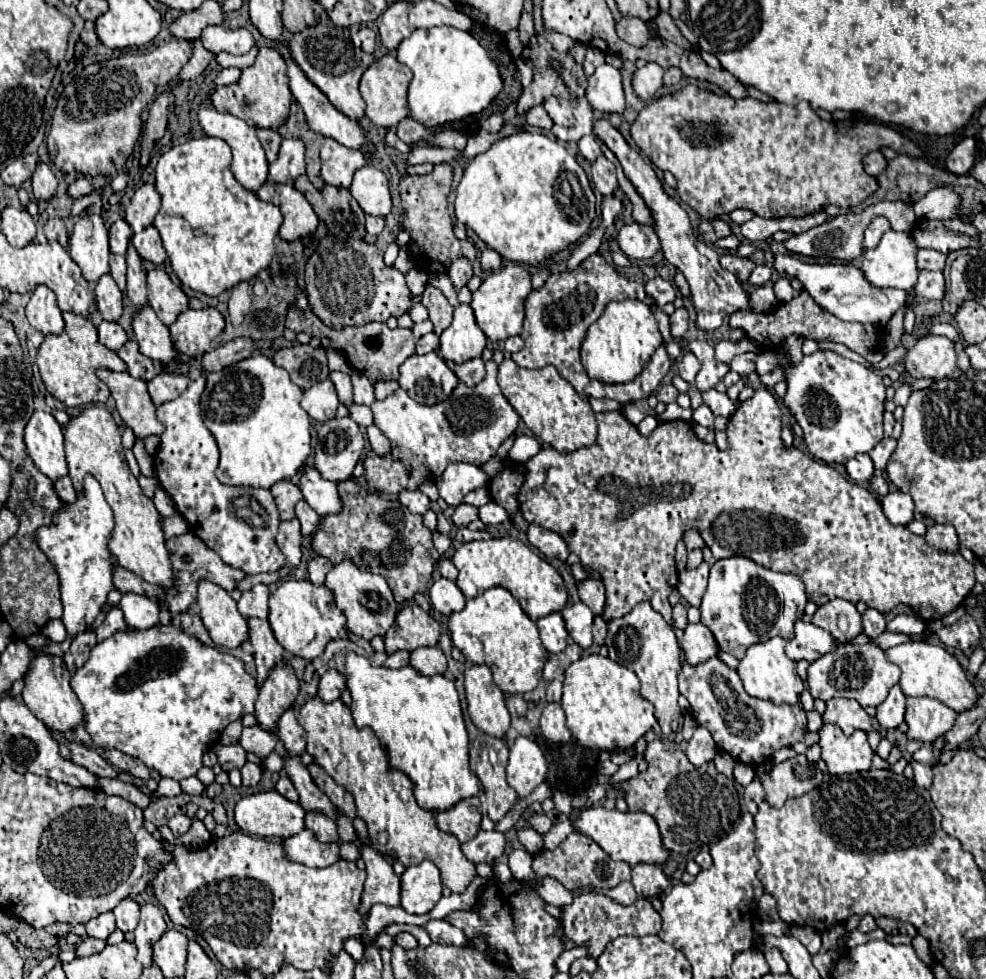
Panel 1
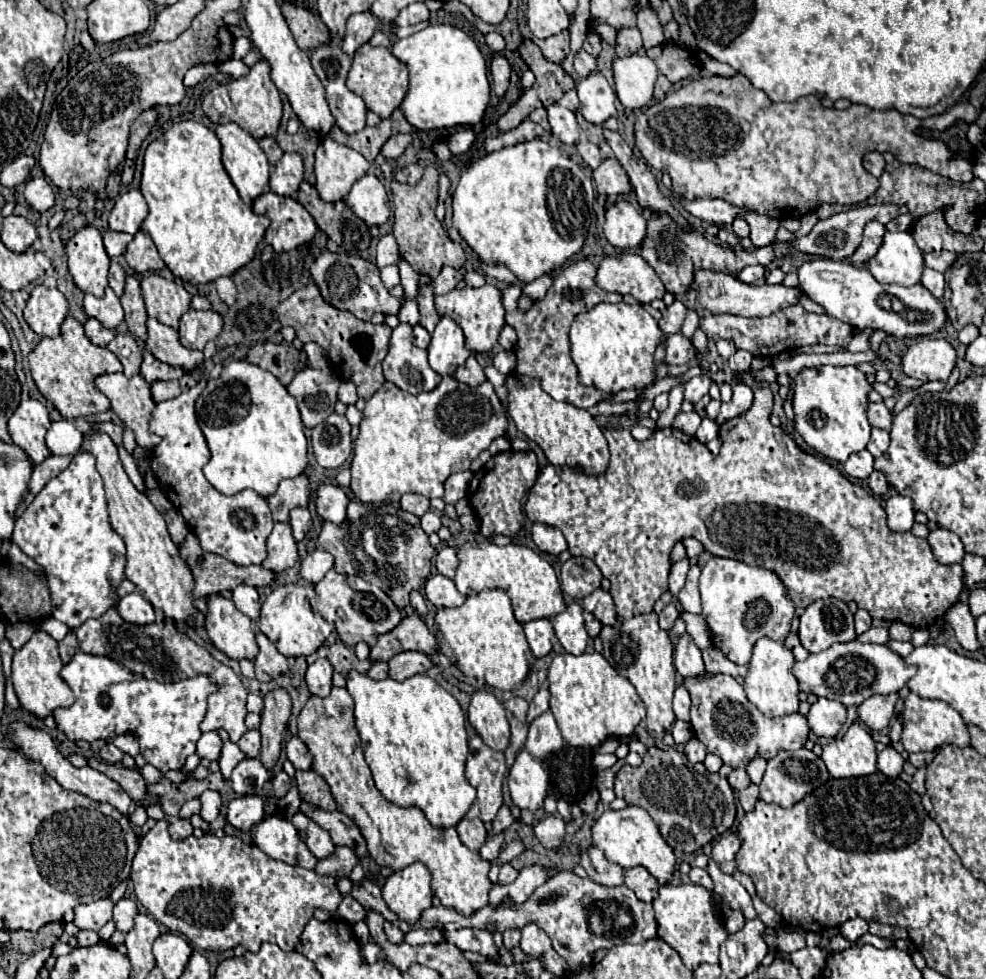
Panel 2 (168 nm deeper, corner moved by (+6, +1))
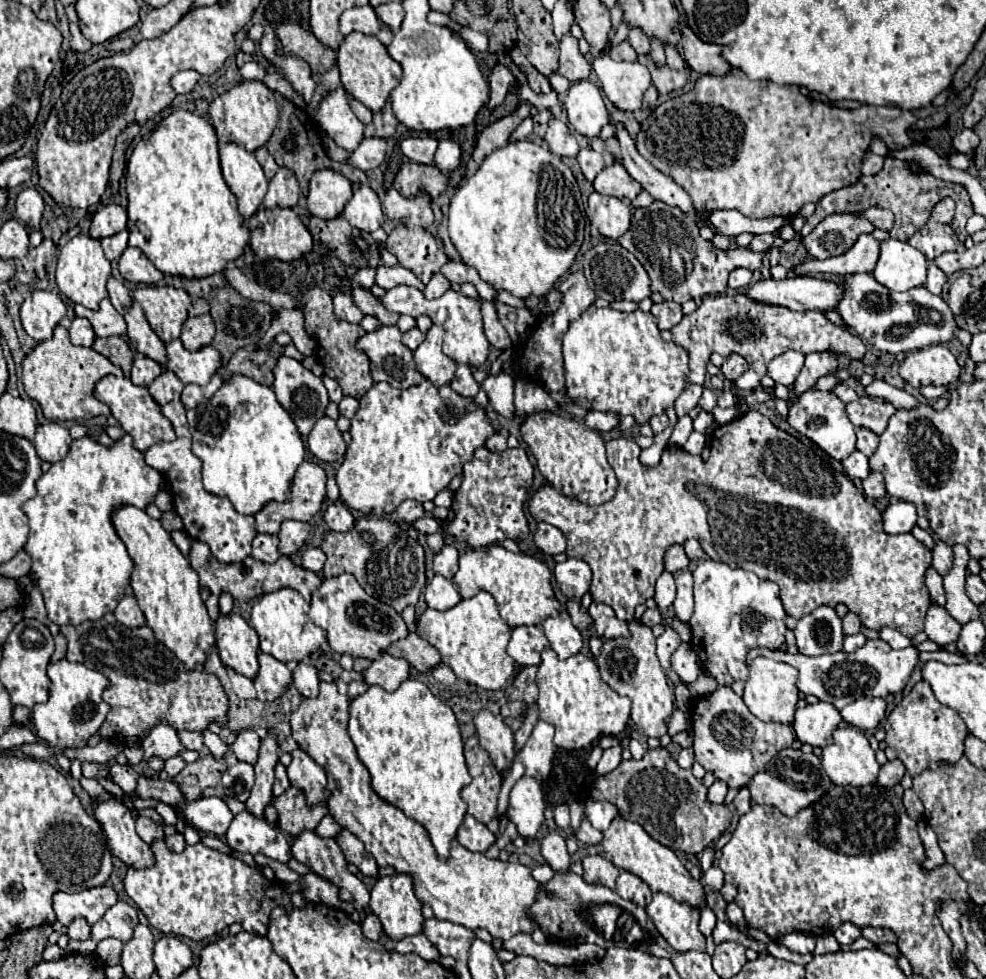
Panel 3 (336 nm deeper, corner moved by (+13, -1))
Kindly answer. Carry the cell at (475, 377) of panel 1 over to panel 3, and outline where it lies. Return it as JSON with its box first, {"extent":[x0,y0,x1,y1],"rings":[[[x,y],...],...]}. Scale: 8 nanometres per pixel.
{"extent":[449,363,479,397],"rings":[[[465,363],[457,365],[457,373],[449,385],[463,397],[475,397],[479,393],[479,383],[473,379],[471,367]]]}

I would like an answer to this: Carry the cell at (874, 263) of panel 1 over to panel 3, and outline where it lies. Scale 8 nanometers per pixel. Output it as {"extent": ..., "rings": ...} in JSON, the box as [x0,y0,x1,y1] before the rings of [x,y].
{"extent":[873,239,927,291],"rings":[[[897,239],[881,241],[881,257],[873,277],[891,291],[909,291],[925,283],[927,259],[909,243]]]}

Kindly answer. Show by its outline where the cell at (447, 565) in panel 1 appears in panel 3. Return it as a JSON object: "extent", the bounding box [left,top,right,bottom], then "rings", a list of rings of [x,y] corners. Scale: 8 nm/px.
{"extent":[433,545,457,579],"rings":[[[445,545],[433,559],[433,571],[443,575],[445,579],[453,579],[457,573],[457,549],[453,545]]]}

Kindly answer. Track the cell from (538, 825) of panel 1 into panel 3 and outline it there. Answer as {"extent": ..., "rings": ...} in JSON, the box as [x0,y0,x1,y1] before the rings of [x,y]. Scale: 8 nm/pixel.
{"extent":[541,831,571,873],"rings":[[[549,831],[541,837],[541,855],[553,867],[553,871],[559,871],[559,873],[569,871],[571,857],[565,847],[565,839],[559,833]]]}

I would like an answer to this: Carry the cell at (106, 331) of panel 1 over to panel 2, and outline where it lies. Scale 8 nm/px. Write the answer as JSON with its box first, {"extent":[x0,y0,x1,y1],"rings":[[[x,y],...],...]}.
{"extent":[84,319,114,347],"rings":[[[88,319],[86,323],[84,323],[84,331],[86,331],[86,337],[94,343],[94,345],[98,345],[98,347],[106,347],[112,339],[114,339],[114,331],[108,331],[108,329],[104,329],[96,319]]]}

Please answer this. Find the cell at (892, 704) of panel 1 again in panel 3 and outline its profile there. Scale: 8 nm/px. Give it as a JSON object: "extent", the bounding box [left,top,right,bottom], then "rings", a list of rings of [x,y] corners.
{"extent":[841,697,887,731],"rings":[[[863,697],[841,709],[841,717],[845,723],[859,727],[861,731],[877,729],[881,719],[885,717],[887,703],[881,697]]]}

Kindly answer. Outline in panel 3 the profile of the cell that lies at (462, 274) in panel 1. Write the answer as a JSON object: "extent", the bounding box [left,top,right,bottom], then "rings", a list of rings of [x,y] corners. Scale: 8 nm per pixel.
{"extent":[423,273,451,299],"rings":[[[435,273],[435,275],[431,277],[431,281],[427,283],[423,295],[425,295],[427,299],[437,299],[437,297],[441,297],[449,287],[451,287],[451,283],[449,283],[441,273]]]}

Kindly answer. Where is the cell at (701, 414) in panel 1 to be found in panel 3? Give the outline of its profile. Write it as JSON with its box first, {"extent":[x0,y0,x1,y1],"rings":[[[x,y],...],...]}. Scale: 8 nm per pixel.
{"extent":[683,431,705,453],"rings":[[[691,431],[689,441],[683,445],[683,449],[685,449],[687,453],[701,453],[703,445],[705,445],[705,437],[703,437],[701,433],[697,433],[697,431]]]}

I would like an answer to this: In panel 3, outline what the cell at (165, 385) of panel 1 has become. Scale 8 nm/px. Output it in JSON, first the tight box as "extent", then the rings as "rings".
{"extent":[149,371,183,405],"rings":[[[167,371],[149,385],[149,393],[159,405],[173,401],[181,391],[183,391],[183,383],[175,377],[175,373],[167,373]]]}

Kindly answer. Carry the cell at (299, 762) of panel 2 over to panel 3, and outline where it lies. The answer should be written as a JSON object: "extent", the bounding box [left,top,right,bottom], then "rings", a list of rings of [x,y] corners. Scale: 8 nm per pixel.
{"extent":[287,749,327,805],"rings":[[[295,749],[291,753],[291,763],[287,767],[287,775],[291,779],[291,785],[299,787],[309,805],[315,805],[319,801],[327,799],[327,777],[325,777],[325,769],[321,765],[317,765],[303,749]]]}

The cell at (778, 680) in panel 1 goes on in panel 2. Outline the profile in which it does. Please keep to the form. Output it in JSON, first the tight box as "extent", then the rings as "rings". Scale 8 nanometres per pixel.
{"extent":[744,637,800,717],"rings":[[[762,637],[754,645],[750,671],[744,677],[744,689],[746,689],[748,701],[754,703],[764,715],[784,717],[798,711],[800,689],[798,689],[798,679],[792,675],[792,665],[794,665],[794,655],[788,647],[784,647],[784,643],[776,643],[768,637]]]}

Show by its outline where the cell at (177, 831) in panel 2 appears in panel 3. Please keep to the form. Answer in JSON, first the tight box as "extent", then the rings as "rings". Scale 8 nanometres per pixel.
{"extent":[167,833,185,853],"rings":[[[173,833],[173,835],[169,835],[167,837],[167,847],[171,849],[171,851],[175,851],[175,853],[181,853],[183,849],[185,849],[185,837],[183,837],[183,833]]]}

